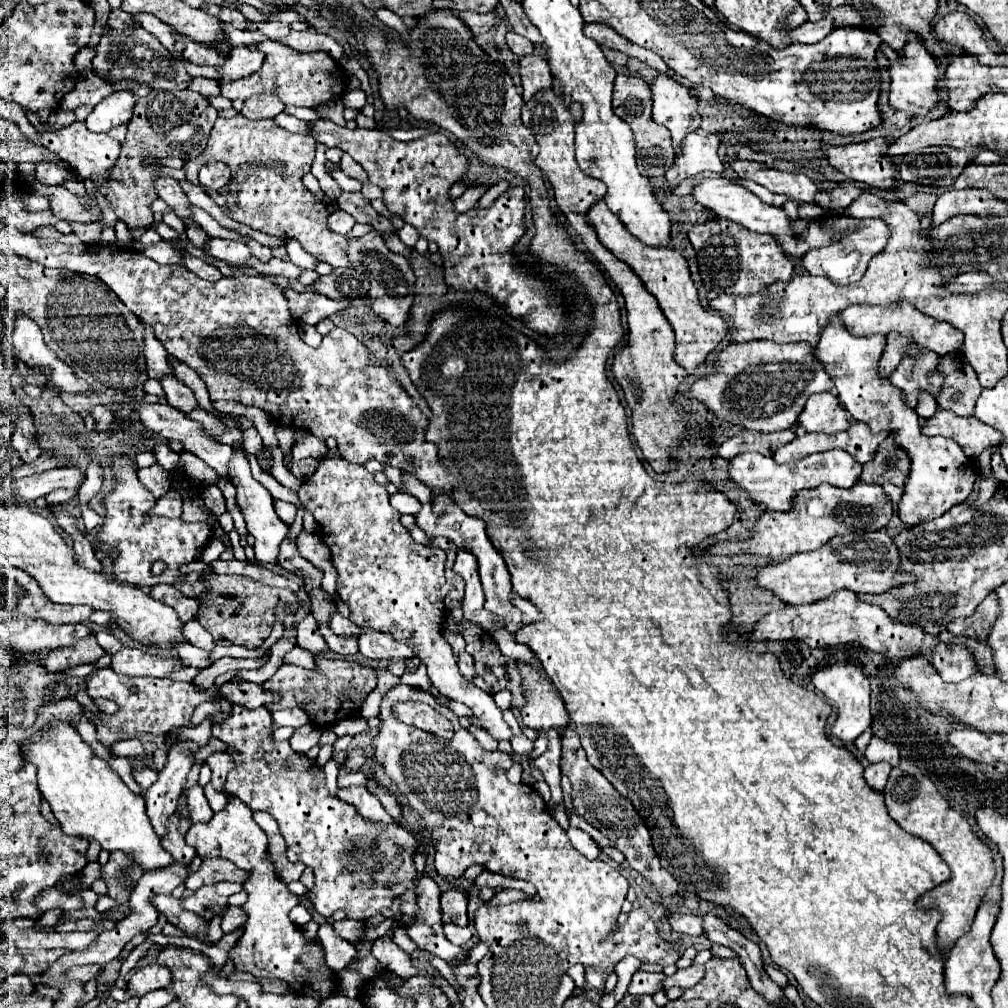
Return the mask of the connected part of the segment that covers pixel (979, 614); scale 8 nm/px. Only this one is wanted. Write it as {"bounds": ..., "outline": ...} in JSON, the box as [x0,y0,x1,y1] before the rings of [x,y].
{"bounds":[948,593,998,641],"outline":[[[990,593],[974,611],[972,617],[954,619],[948,625],[948,631],[956,637],[968,637],[976,641],[986,641],[992,623],[998,617],[998,597],[996,593]]]}

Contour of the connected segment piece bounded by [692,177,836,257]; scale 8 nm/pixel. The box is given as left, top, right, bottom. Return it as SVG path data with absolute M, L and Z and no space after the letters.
M706 177L706 179L698 181L694 185L694 189L692 189L692 199L696 203L704 205L706 209L712 209L718 217L736 221L736 223L740 223L746 229L756 231L756 233L770 233L770 235L774 235L778 239L778 243L782 243L784 249L790 255L796 255L796 257L802 257L812 247L824 247L824 245L828 245L828 243L832 243L836 239L832 233L822 229L816 221L798 219L796 223L790 223L788 215L780 207L766 205L752 191L736 185L734 181L730 181L726 177Z

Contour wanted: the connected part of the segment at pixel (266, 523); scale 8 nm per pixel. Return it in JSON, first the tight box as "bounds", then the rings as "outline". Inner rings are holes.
{"bounds":[230,449,288,563],"outline":[[[236,449],[236,457],[230,463],[230,479],[236,487],[236,499],[240,501],[240,509],[246,521],[246,529],[250,535],[254,535],[256,543],[254,543],[254,553],[258,563],[278,563],[278,555],[280,555],[280,543],[284,539],[284,535],[288,533],[288,525],[276,515],[274,507],[272,507],[272,499],[270,499],[270,491],[266,487],[262,487],[252,475],[250,475],[250,465],[248,459],[244,457],[242,449]]]}

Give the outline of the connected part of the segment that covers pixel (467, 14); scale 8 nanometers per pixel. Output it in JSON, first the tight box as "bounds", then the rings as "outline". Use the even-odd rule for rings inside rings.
{"bounds":[460,11,498,35],"outline":[[[464,11],[464,15],[460,15],[464,19],[464,23],[468,27],[472,27],[472,33],[480,35],[480,33],[486,33],[492,25],[496,25],[496,19],[498,19],[498,13],[492,11],[492,13],[484,13],[484,15],[478,15],[478,13],[472,13],[472,11]]]}

